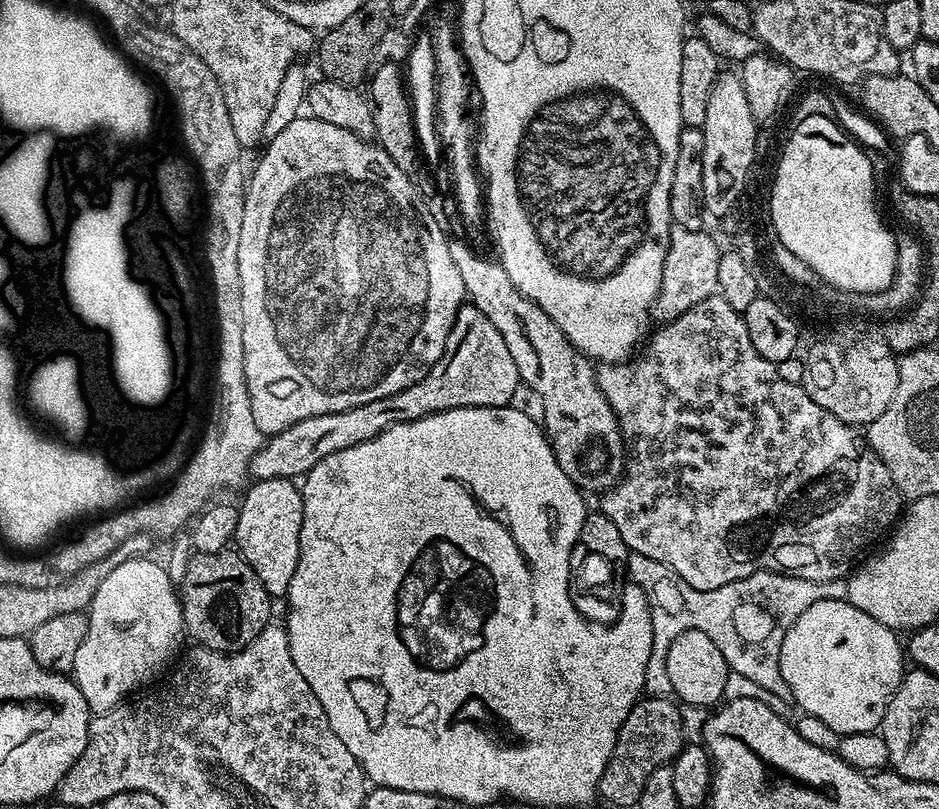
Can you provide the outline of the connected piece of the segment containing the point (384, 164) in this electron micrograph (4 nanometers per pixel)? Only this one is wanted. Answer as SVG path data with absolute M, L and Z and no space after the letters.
M298 118L282 130L274 139L267 141L264 153L247 181L243 194L242 234L238 247L238 278L242 302L242 346L246 386L250 394L250 410L254 410L254 422L265 437L302 422L302 418L314 418L318 414L334 414L338 410L350 410L362 406L362 402L374 402L374 398L386 398L414 386L442 358L446 350L446 338L456 321L458 310L466 303L462 274L450 258L449 237L444 236L441 221L430 214L427 203L419 190L394 166L390 154L371 139L355 136L342 126L330 126L315 118Z

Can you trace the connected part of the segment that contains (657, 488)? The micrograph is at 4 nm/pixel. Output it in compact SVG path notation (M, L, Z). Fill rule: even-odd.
M721 294L698 302L698 306L686 310L677 320L669 320L660 327L664 328L657 327L627 362L608 362L596 368L598 386L606 394L606 402L610 402L625 441L630 445L624 479L599 497L598 508L618 526L629 553L662 562L699 592L718 590L756 572L783 572L810 582L845 579L869 551L867 548L897 523L902 512L902 497L894 486L894 478L890 478L890 470L886 470L878 454L868 445L865 433L859 427L843 424L830 410L822 410L800 384L782 378L779 367L754 350L743 315Z

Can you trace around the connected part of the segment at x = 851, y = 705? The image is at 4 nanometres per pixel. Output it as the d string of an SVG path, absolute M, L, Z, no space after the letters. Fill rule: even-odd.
M848 599L814 602L810 610L802 610L802 614L798 614L794 626L790 626L790 630L786 630L786 638L782 638L780 669L782 678L786 678L786 686L790 686L795 707L801 713L822 718L830 730L841 736L877 731L886 714L886 706L906 671L906 652L899 638L893 629L882 626L882 622L858 610L858 606Z

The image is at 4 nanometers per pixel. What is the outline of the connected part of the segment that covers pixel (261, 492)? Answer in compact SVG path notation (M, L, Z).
M282 478L257 480L245 494L244 501L238 504L240 513L235 547L273 598L287 597L290 578L294 578L294 570L298 570L304 494L294 485L292 480Z

